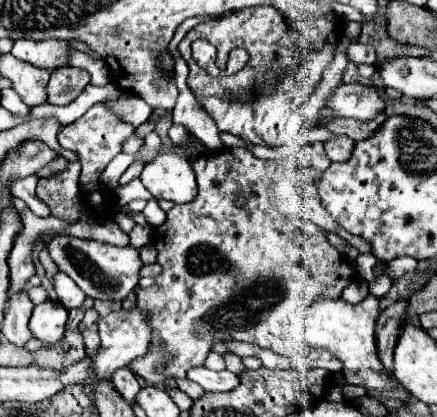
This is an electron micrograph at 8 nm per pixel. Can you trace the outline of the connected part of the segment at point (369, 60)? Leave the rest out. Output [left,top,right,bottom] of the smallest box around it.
[347,42,377,64]

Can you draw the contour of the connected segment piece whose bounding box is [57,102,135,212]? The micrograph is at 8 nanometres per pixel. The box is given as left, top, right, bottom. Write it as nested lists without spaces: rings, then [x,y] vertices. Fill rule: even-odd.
[[[99,102],[95,104],[93,108],[89,108],[79,120],[75,120],[73,124],[69,126],[63,126],[57,140],[63,148],[69,148],[69,150],[75,150],[79,154],[79,162],[81,162],[81,176],[79,176],[79,182],[83,182],[87,186],[87,202],[99,212],[99,210],[105,210],[105,196],[101,196],[97,190],[99,190],[99,174],[105,170],[105,166],[111,162],[113,156],[117,156],[119,152],[107,152],[109,150],[119,150],[123,140],[129,138],[131,134],[135,132],[135,126],[123,122],[105,102]]]

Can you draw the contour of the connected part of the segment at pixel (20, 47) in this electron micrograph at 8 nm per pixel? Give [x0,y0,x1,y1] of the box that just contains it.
[11,40,69,70]

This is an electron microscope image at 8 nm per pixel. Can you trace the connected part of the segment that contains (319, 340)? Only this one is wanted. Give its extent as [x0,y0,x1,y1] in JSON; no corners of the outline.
[301,294,391,390]

